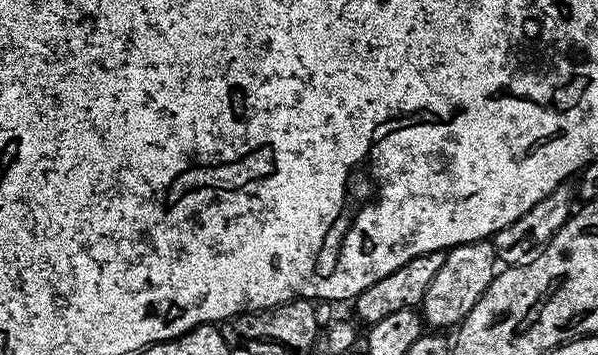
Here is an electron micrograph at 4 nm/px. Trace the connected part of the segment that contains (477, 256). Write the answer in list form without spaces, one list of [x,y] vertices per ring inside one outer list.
[[[492,240],[472,241],[466,245],[457,245],[445,253],[443,267],[431,279],[431,287],[427,287],[427,295],[421,300],[419,312],[424,324],[433,331],[452,330],[464,321],[466,315],[479,303],[483,291],[493,281],[498,268],[497,252],[493,249]]]

